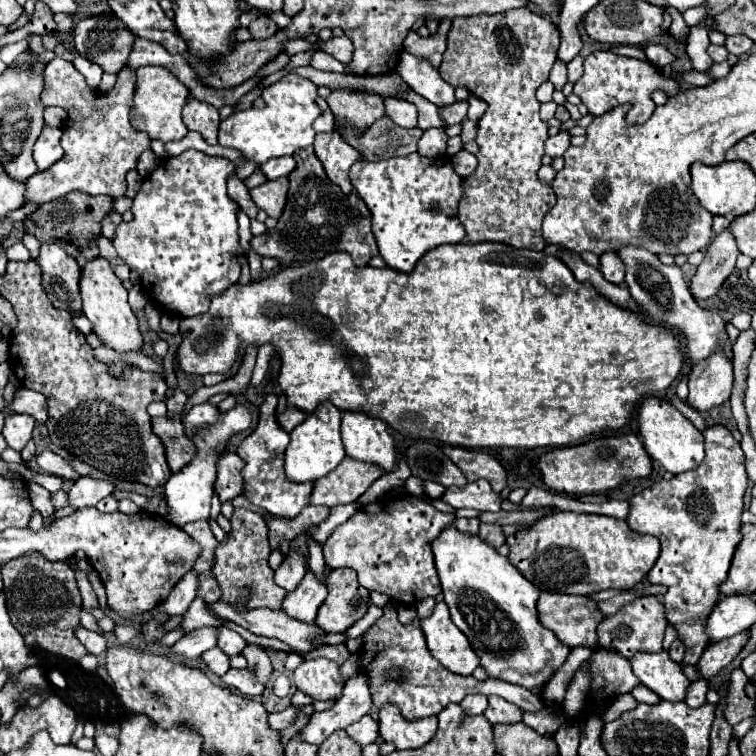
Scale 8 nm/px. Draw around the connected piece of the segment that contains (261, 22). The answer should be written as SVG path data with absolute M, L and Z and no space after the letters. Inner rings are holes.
M258 17L256 21L250 23L248 29L250 29L254 39L268 39L268 37L272 37L278 31L278 25L272 19L268 19L268 17Z

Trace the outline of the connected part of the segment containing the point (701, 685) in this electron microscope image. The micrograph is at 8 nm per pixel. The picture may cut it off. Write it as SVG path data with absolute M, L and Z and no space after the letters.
M700 679L700 681L696 681L696 683L690 685L686 703L690 707L700 707L700 705L706 703L706 693L708 693L708 681L706 679Z

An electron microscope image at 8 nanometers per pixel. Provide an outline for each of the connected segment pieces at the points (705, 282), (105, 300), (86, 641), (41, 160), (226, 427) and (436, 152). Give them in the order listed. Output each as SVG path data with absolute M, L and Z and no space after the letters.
M724 229L720 235L714 237L710 247L706 249L704 261L698 265L696 275L692 277L690 291L696 299L708 299L714 297L724 281L732 275L734 263L736 263L736 243L728 229Z
M96 257L82 269L80 277L80 293L82 293L82 313L90 319L92 331L104 341L106 347L116 353L140 351L144 339L138 331L138 319L134 317L128 305L128 291L122 287L122 281L114 275L112 265L104 257Z
M76 627L76 637L88 649L88 653L92 653L92 655L102 655L108 647L108 641L100 633L88 631L84 627Z
M44 127L38 141L34 143L34 161L40 171L54 165L58 159L62 159L62 147L60 147L62 129Z
M202 403L192 407L192 411L184 417L182 425L190 441L196 443L196 457L188 463L186 469L180 469L178 473L172 473L170 479L164 485L166 501L168 501L168 515L166 519L174 525L184 525L188 521L208 519L210 515L210 501L214 495L214 481L216 481L216 465L220 455L226 451L226 445L232 435L244 431L250 427L250 409L246 405L236 405L230 411L222 413L212 403Z
M442 127L428 129L418 141L418 151L420 155L428 155L428 157L442 157L446 153L446 141L448 141L448 135Z

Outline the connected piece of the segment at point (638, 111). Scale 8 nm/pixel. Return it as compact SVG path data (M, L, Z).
M594 51L592 55L588 55L584 61L584 75L574 83L574 93L582 99L582 103L588 107L592 115L604 115L618 105L630 103L632 107L626 114L628 117L625 117L628 124L642 124L652 116L656 105L651 95L658 89L672 97L680 91L680 83L672 77L664 77L664 73L658 67L644 59L620 57L610 51Z

